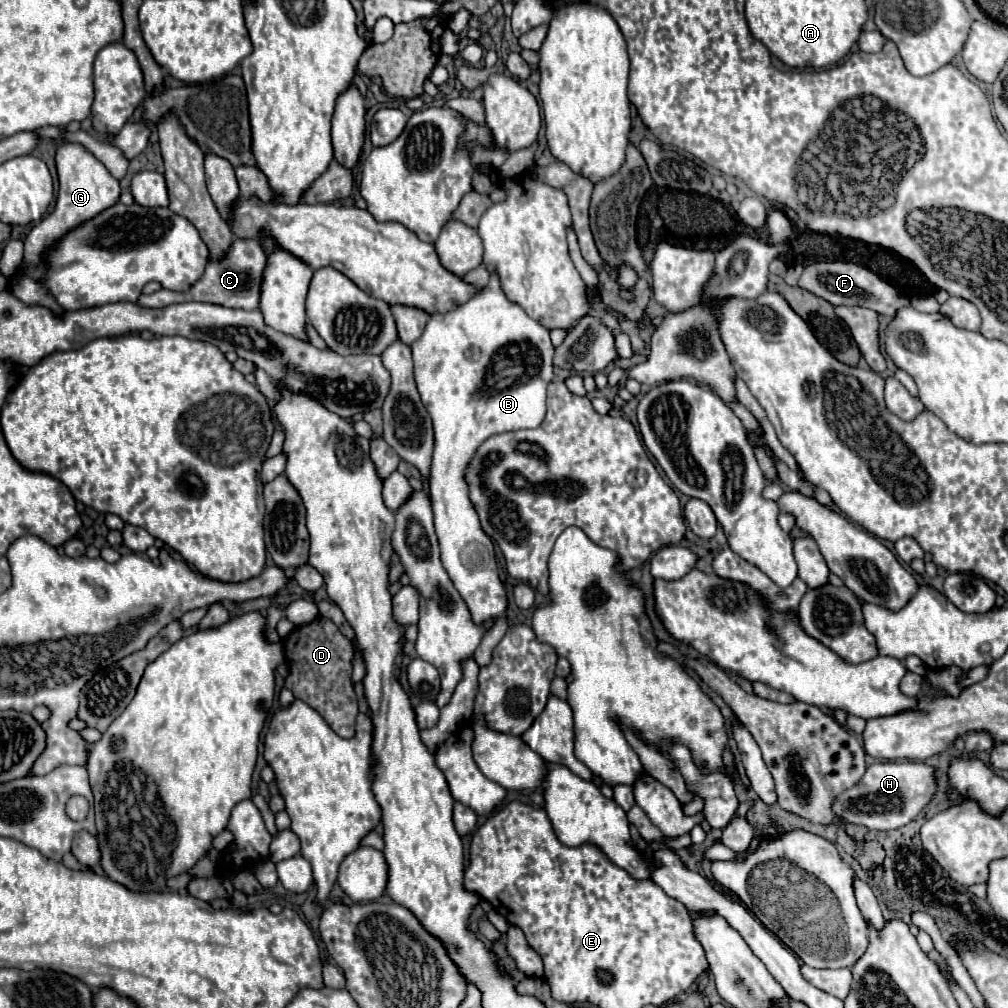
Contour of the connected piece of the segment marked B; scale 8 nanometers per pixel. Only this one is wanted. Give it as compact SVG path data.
M496 273L490 277L488 287L470 297L464 305L458 305L454 311L434 313L426 323L426 329L420 339L412 345L414 359L414 379L424 407L428 409L434 423L434 457L430 467L430 495L434 509L434 525L442 553L442 565L446 567L452 583L468 603L474 621L484 621L490 617L504 617L508 597L498 579L498 565L494 555L494 545L490 537L482 531L478 515L468 499L468 487L464 481L464 469L470 463L472 455L490 435L518 429L538 427L546 415L546 387L554 377L552 355L554 347L550 343L550 333L530 319L526 311L510 303L500 289Z

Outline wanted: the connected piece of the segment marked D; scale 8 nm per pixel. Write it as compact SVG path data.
M318 617L308 625L296 627L284 639L284 653L290 667L290 677L286 677L284 683L286 689L290 689L296 699L316 709L340 737L354 737L358 699L352 687L352 641L346 639L332 621Z

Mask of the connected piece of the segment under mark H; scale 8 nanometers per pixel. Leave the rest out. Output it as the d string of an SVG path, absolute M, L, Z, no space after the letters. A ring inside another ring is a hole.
M884 761L870 765L854 787L842 791L842 795L834 799L832 811L844 823L856 823L876 831L890 831L910 823L928 805L934 791L934 769L930 765L914 761Z

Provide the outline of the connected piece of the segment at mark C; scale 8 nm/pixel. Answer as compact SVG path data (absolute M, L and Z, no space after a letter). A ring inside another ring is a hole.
M234 239L232 245L224 251L220 259L210 259L204 275L190 287L186 293L176 293L168 289L160 289L152 295L140 295L138 305L140 307L166 307L172 303L184 303L184 301L204 301L204 303L216 303L222 307L232 307L232 309L258 309L260 303L260 285L262 285L262 271L266 267L268 255L260 247L258 241L244 241L244 239Z

